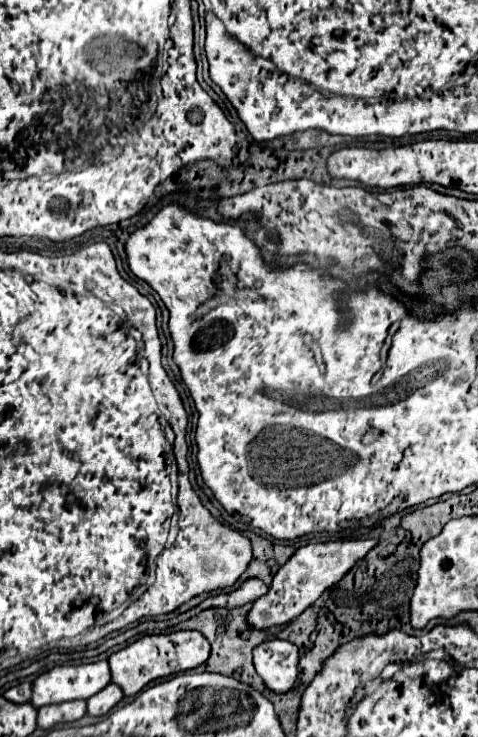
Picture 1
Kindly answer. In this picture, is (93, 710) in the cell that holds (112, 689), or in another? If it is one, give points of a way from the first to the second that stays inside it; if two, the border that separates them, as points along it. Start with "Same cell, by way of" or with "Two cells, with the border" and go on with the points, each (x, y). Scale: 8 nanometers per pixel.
Same cell, by way of (102, 699)

